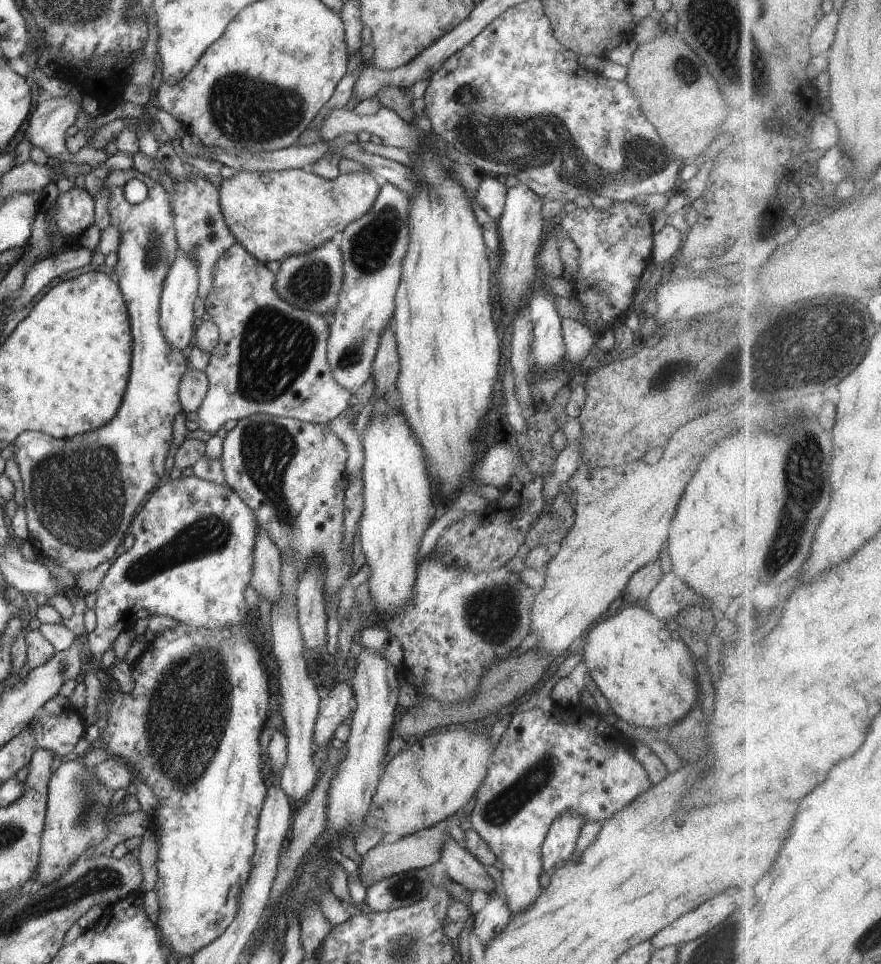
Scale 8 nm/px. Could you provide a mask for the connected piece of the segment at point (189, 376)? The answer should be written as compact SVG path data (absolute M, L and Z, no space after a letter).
M187 368L179 384L179 401L183 412L194 412L200 408L209 389L209 380L204 371Z

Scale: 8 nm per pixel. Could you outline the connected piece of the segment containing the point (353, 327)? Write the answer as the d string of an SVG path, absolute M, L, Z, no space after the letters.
M384 183L378 191L373 207L362 218L350 223L343 230L343 281L335 304L334 320L329 325L327 359L332 367L334 380L354 392L372 376L373 362L381 346L381 337L392 324L395 311L395 294L402 276L402 261L409 245L409 220L413 198L395 184Z

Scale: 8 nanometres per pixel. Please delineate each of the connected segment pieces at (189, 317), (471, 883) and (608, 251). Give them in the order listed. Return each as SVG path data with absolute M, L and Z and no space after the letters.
M178 248L176 260L166 275L159 304L159 323L162 334L166 342L176 351L186 352L192 346L195 318L193 306L198 298L198 285L197 262L192 255Z
M450 838L445 842L441 854L441 860L447 867L448 877L458 884L462 884L471 892L474 890L483 890L486 894L490 895L497 890L496 881L488 875L484 865L466 848L460 848L458 843Z
M633 200L615 202L608 210L592 205L575 212L562 214L560 227L579 250L579 269L570 280L593 332L609 328L616 321L624 320L623 314L632 303L650 261L653 260L653 227L650 214L636 206Z

